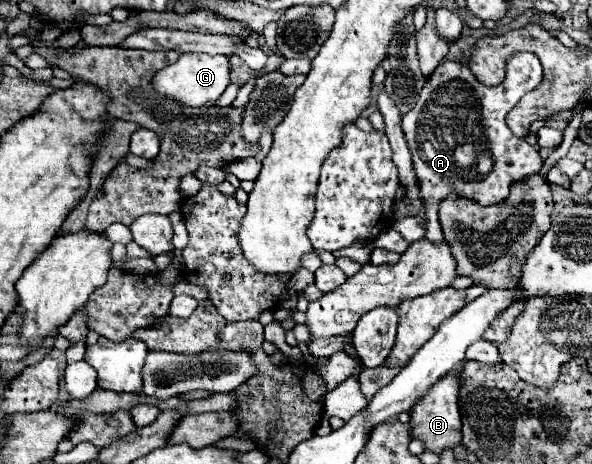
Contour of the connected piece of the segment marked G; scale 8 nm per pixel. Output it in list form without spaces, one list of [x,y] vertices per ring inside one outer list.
[[[182,54],[174,64],[154,74],[152,80],[156,92],[170,96],[186,106],[204,106],[216,102],[226,86],[230,84],[230,62],[226,56],[208,56],[208,54]]]

